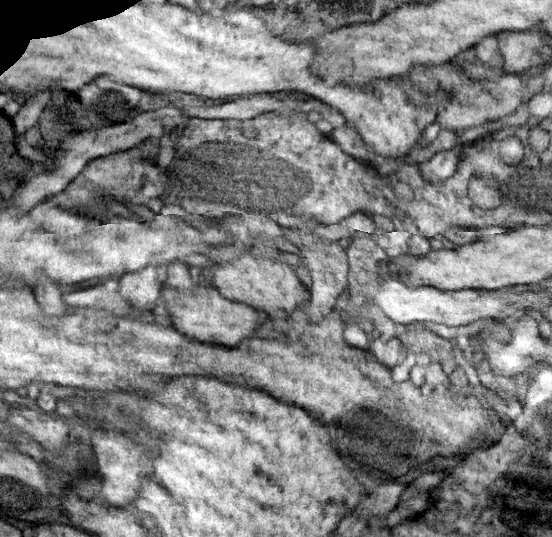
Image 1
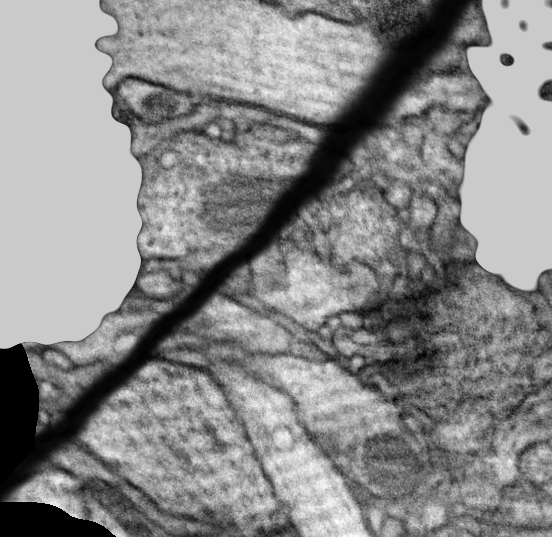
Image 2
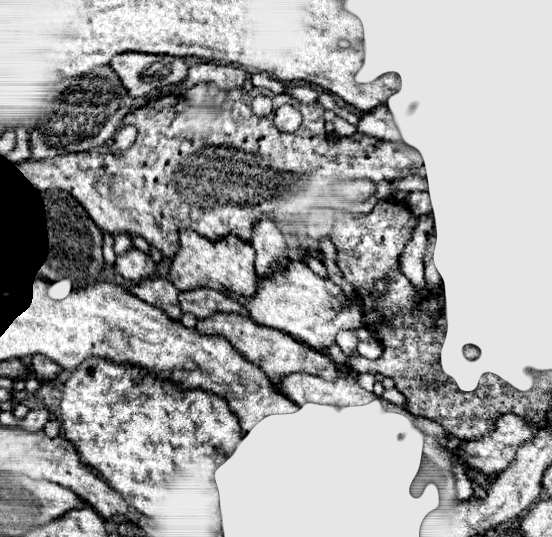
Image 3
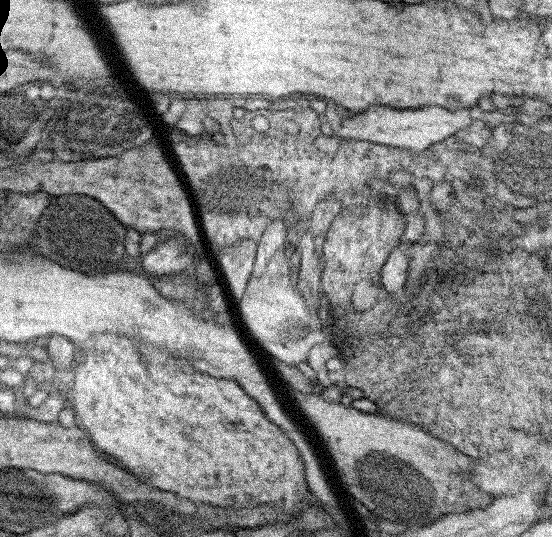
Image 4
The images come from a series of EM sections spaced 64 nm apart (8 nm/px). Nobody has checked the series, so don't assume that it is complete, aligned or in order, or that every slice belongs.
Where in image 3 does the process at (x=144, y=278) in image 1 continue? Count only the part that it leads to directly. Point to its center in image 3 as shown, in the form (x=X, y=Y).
(x=136, y=265)

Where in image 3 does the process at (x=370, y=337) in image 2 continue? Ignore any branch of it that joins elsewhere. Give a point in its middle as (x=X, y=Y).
(x=368, y=349)

